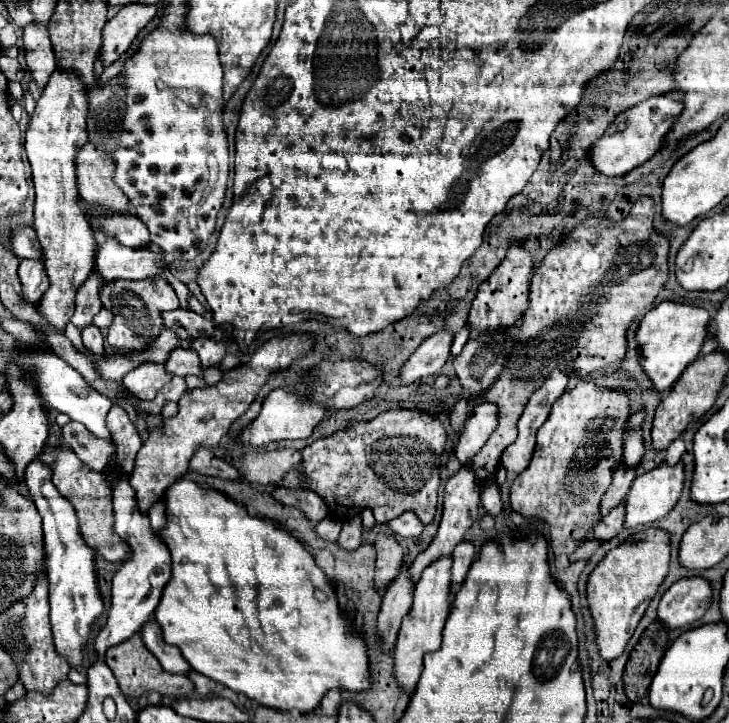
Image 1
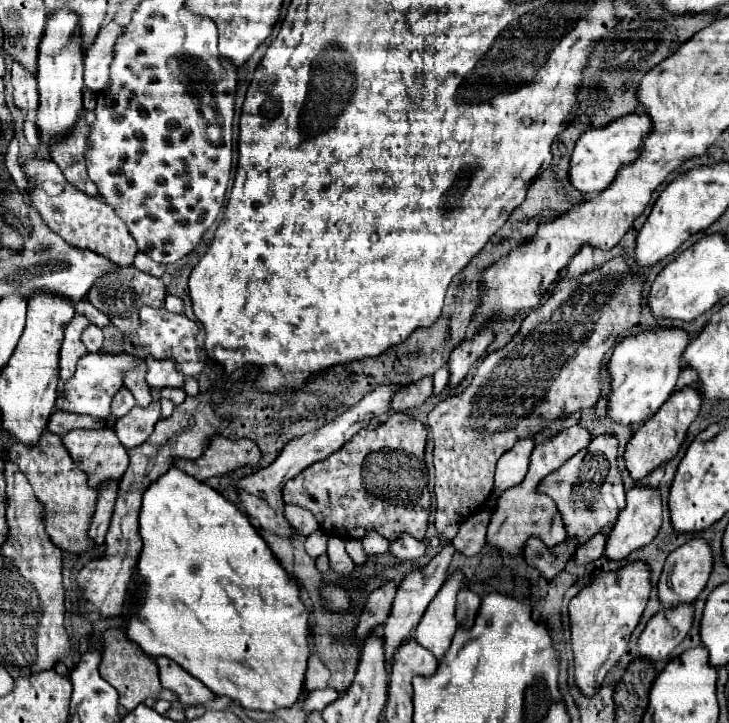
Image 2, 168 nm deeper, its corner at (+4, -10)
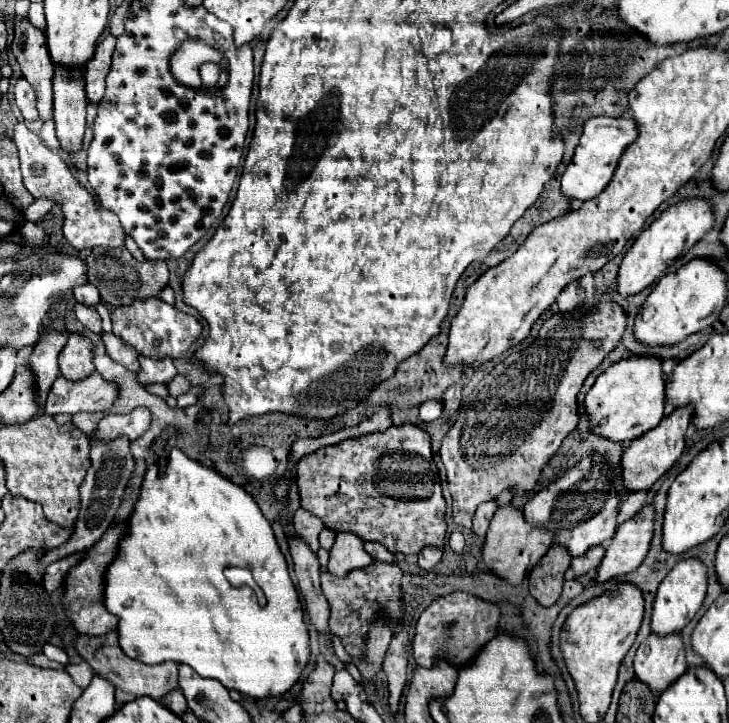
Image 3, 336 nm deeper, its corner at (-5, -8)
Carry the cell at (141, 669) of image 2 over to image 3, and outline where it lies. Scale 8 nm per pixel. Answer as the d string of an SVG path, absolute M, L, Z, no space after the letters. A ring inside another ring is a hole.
M109 631L101 637L91 637L91 639L87 635L79 635L73 641L73 645L75 645L77 653L93 667L95 675L113 683L117 705L123 705L123 703L133 701L133 699L143 697L143 695L159 701L165 693L169 693L171 689L177 689L177 665L175 663L167 661L163 665L143 665L143 663L127 657L117 643L117 633L115 631Z

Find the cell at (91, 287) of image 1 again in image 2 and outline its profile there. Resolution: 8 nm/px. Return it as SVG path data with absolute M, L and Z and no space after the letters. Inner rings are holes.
M76 315L70 325L66 327L66 333L64 333L64 343L62 343L62 349L60 349L60 379L62 381L68 381L74 371L76 371L76 361L86 355L86 347L84 343L80 341L80 335L82 331L90 325L88 317L86 315Z

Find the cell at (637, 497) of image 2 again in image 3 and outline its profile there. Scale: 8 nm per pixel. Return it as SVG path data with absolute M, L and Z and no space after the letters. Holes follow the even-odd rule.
M653 505L643 507L635 517L621 523L615 531L611 545L605 551L603 561L597 567L597 585L603 585L615 577L623 577L635 571L653 537Z

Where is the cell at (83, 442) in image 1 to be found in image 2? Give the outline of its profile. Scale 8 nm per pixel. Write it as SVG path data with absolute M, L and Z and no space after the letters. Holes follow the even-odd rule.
M72 429L62 437L62 443L74 463L78 463L78 467L88 475L88 483L92 487L98 487L104 479L120 479L128 467L128 451L112 429Z

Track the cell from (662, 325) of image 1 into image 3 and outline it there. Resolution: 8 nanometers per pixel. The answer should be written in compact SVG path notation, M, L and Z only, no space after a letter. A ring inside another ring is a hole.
M623 357L597 377L583 401L589 415L589 431L613 443L631 443L653 429L663 419L665 409L665 379L657 357Z

